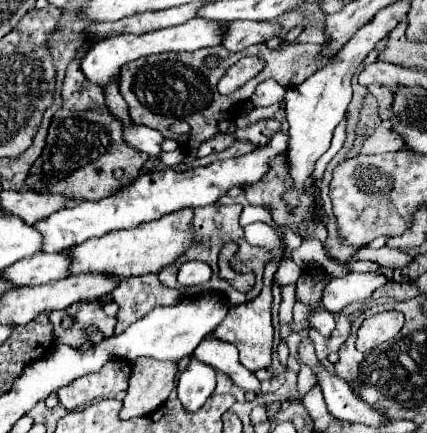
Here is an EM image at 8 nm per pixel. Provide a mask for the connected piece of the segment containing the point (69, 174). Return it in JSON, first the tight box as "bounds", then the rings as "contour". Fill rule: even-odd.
{"bounds":[27,38,149,202],"contour":[[[97,38],[87,40],[79,50],[77,58],[67,66],[65,80],[61,86],[63,106],[51,118],[47,144],[27,176],[27,190],[31,192],[61,194],[73,202],[101,200],[127,188],[149,160],[145,152],[139,152],[125,144],[123,126],[109,112],[103,90],[87,82],[87,78],[79,68],[83,54],[91,48],[93,42],[97,42]],[[115,170],[123,170],[121,180],[115,178]]]}

